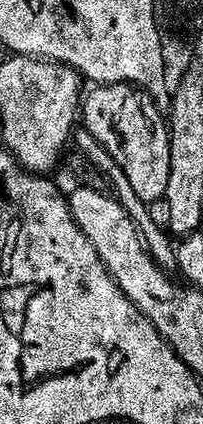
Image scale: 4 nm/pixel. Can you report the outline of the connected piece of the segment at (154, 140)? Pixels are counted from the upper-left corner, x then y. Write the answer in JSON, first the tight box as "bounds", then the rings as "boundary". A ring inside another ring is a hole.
{"bounds":[80,83,170,205],"boundary":[[[100,83],[91,86],[80,103],[80,123],[89,135],[100,141],[104,149],[108,149],[108,153],[120,165],[124,177],[128,177],[136,197],[148,205],[154,205],[154,202],[163,198],[168,184],[170,128],[167,120],[157,111],[154,100],[141,87],[132,83]]]}

